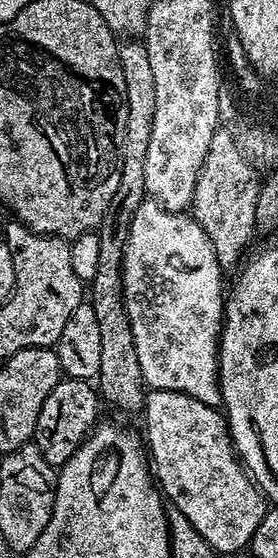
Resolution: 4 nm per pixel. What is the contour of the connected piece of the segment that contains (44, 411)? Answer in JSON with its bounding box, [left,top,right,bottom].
[32,379,100,467]

